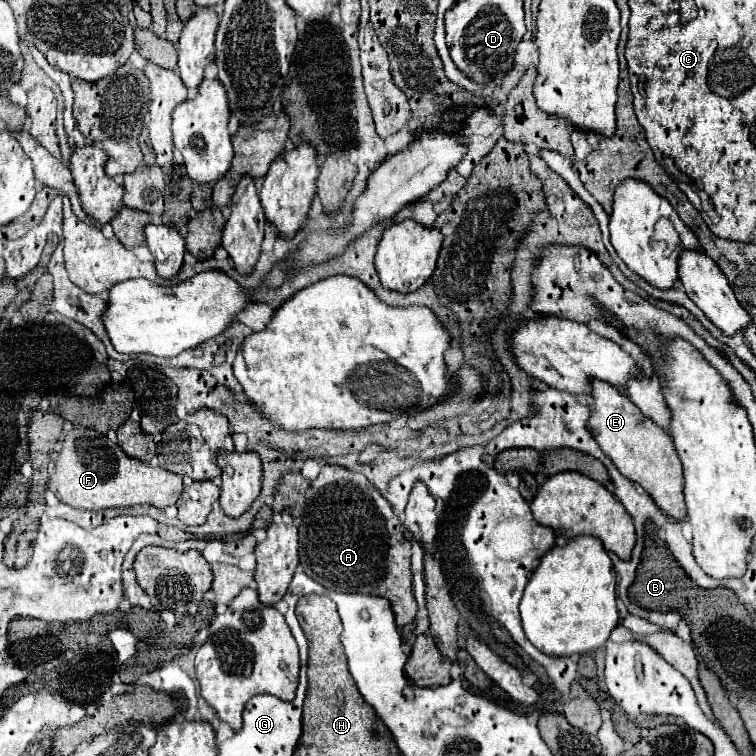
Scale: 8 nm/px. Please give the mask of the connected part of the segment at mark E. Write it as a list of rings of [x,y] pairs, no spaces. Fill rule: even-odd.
[[[591,379],[591,397],[593,405],[587,427],[601,451],[605,451],[605,455],[627,479],[639,483],[653,497],[661,511],[677,521],[683,519],[683,469],[669,433],[653,423],[649,417],[645,417],[627,395],[601,379]]]

